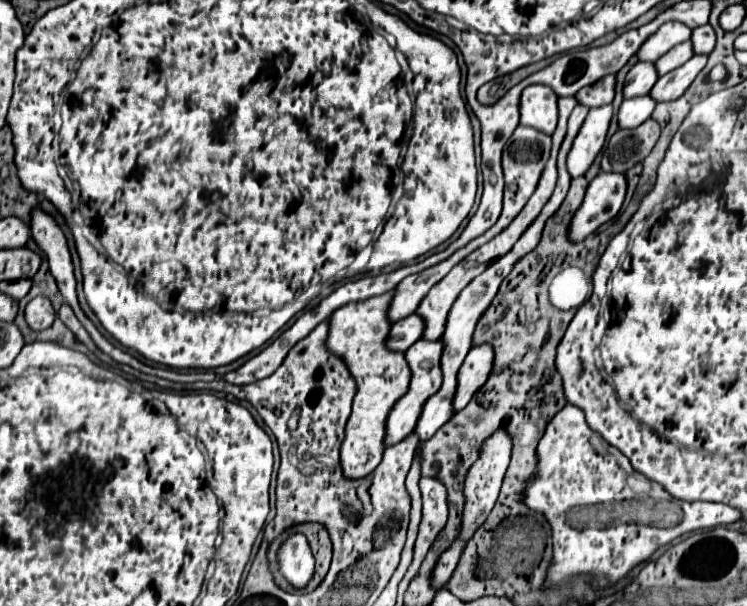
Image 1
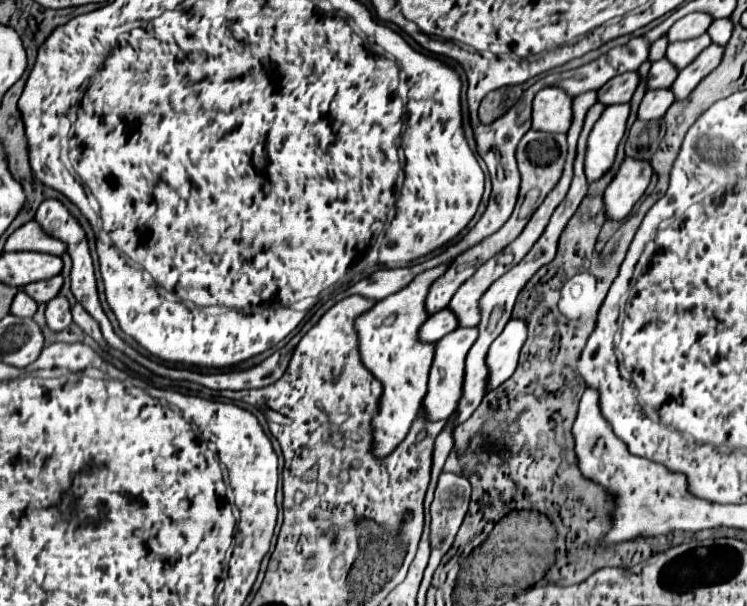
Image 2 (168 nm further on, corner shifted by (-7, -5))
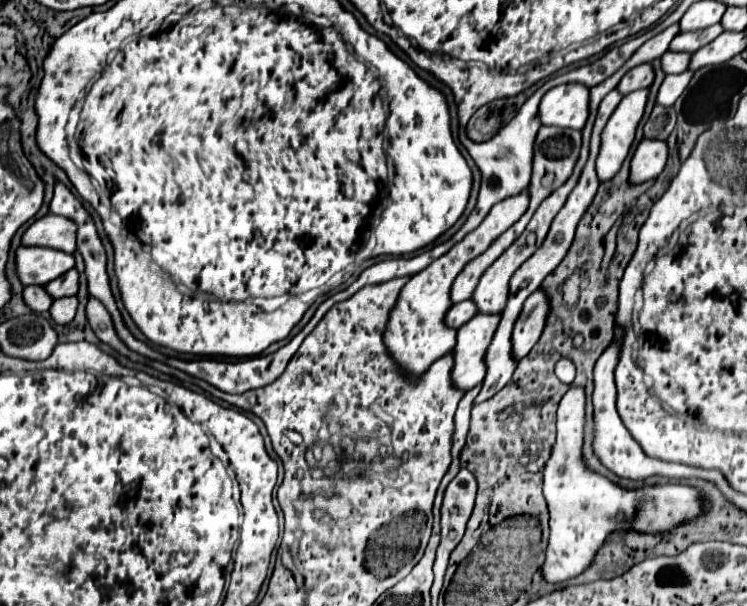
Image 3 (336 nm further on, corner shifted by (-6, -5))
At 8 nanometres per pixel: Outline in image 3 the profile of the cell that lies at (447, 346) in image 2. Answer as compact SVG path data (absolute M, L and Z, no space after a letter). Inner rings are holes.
M477 313L473 321L457 329L451 385L461 393L467 393L485 377L485 365L481 365L481 357L485 355L485 349L493 337L493 329L497 329L497 317L499 315Z

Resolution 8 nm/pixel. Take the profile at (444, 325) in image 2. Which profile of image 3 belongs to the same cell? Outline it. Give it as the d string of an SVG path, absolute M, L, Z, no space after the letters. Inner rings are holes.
M463 301L463 303L455 303L447 315L445 315L445 325L451 329L459 329L461 325L465 325L473 315L477 313L475 305L471 301Z

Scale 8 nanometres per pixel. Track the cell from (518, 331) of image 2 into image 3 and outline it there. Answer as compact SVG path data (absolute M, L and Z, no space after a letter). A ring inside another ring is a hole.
M535 291L533 295L527 297L511 335L511 355L515 361L523 359L537 343L545 327L547 311L549 311L549 303L543 291Z

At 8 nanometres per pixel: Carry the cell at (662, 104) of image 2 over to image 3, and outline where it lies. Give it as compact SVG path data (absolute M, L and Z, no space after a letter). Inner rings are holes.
M685 71L685 73L679 73L679 75L667 75L659 87L659 93L657 93L657 105L663 105L663 107L671 107L677 97L685 91L687 83L691 81L693 73Z

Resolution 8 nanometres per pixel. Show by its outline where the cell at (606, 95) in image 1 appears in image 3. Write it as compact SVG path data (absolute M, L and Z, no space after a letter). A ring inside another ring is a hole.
M645 63L645 65L629 69L615 89L621 91L621 95L627 95L637 89L647 89L651 83L653 83L653 69L649 63Z

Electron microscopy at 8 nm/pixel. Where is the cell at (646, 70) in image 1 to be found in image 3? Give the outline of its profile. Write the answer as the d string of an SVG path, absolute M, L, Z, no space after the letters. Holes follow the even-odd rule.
M667 51L663 53L661 57L661 69L665 75L677 75L677 73L683 73L689 65L689 57L687 53L673 53L673 51Z

